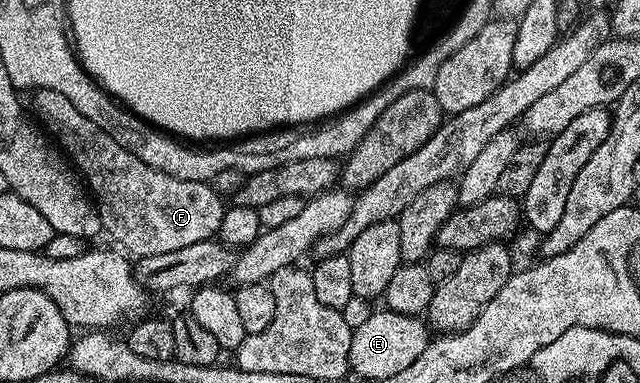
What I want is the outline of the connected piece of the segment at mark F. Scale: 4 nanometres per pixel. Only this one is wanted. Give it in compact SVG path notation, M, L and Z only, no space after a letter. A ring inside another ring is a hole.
M40 88L30 98L35 105L34 117L81 175L90 197L99 208L106 237L111 237L116 247L140 259L158 256L160 252L177 252L177 248L218 235L225 202L210 182L177 180L177 176L165 176L165 172L149 168L145 160L125 149L105 128L93 124L89 116L81 116L61 92Z

